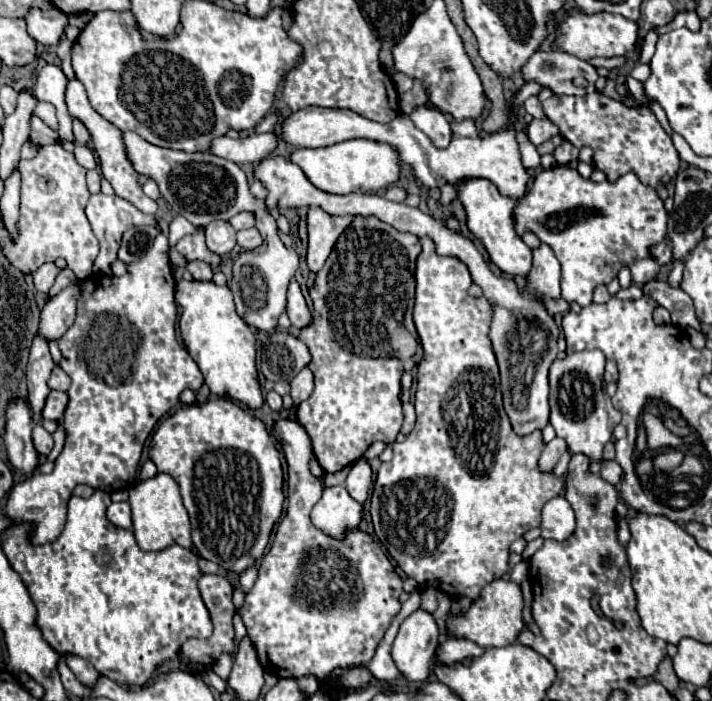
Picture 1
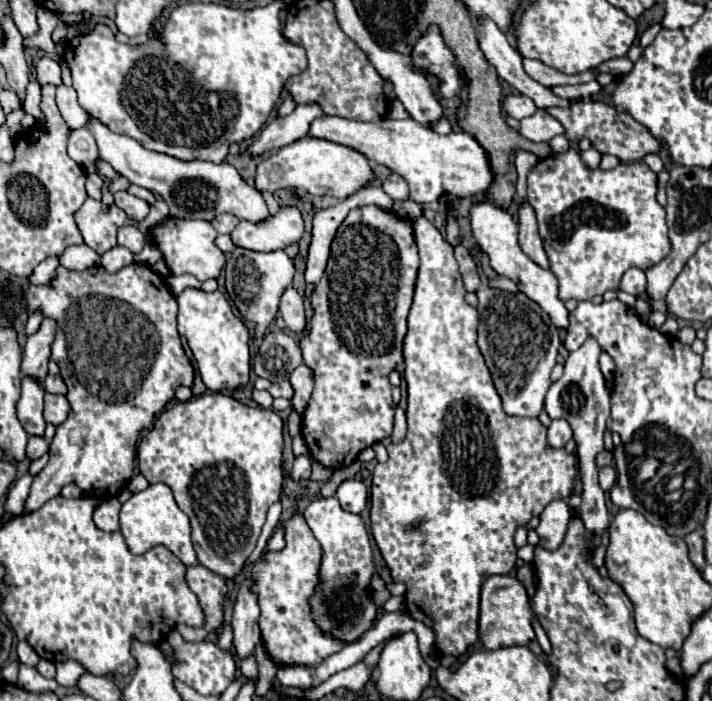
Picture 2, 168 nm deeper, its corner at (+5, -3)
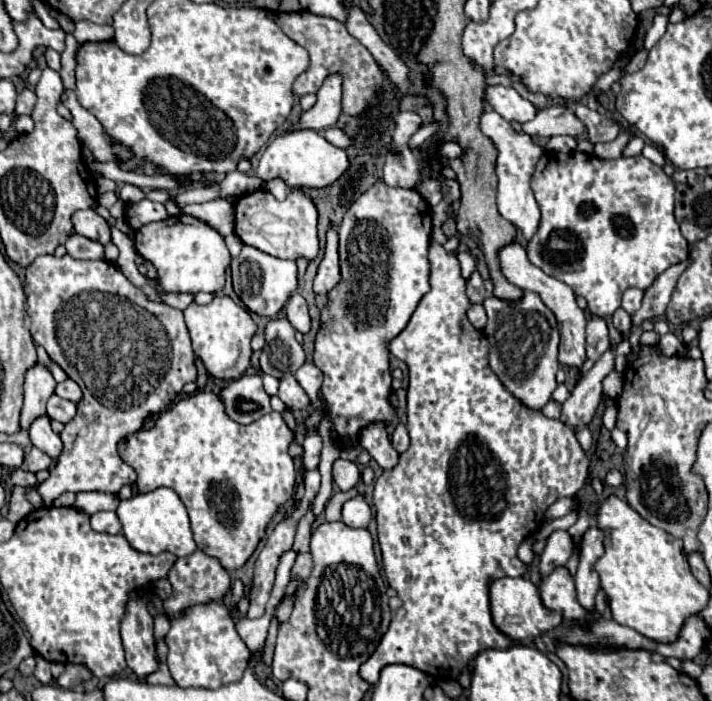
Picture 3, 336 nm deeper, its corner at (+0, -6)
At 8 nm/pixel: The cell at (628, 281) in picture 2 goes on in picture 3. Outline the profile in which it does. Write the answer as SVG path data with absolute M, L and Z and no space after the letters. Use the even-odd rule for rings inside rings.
M627 289L627 291L623 293L623 303L621 303L621 307L623 307L629 315L633 315L633 313L641 307L641 299L643 299L643 291L639 291L639 289Z

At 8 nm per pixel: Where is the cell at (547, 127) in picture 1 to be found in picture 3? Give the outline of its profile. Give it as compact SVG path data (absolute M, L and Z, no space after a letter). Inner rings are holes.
M549 105L547 109L539 111L533 121L523 123L523 133L539 135L539 137L553 137L553 135L573 135L579 137L585 131L583 121L573 115L565 105Z

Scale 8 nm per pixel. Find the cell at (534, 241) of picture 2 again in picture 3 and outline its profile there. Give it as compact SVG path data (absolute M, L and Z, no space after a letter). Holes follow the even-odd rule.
M485 111L481 115L481 131L483 135L487 135L495 149L497 149L497 161L495 161L495 175L499 179L497 185L497 207L499 213L509 219L515 227L519 227L525 235L525 239L531 239L531 235L535 233L535 227L539 225L539 207L535 203L533 191L529 187L531 175L535 171L535 165L539 161L539 157L543 155L543 147L539 147L537 143L533 143L533 139L525 133L517 133L509 121L505 121L499 113L495 111Z

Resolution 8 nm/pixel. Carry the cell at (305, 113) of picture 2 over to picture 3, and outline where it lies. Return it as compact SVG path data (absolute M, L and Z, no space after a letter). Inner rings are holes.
M339 73L329 75L321 89L317 91L317 103L303 113L301 121L295 127L305 127L305 129L327 129L333 127L335 121L341 115L341 95L343 95L343 77Z

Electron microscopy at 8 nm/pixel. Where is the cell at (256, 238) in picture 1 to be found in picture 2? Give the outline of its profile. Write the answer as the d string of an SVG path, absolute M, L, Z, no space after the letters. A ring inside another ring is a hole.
M280 208L278 216L270 216L260 224L240 222L240 226L230 234L232 242L246 250L272 252L294 244L304 234L304 222L296 208Z

